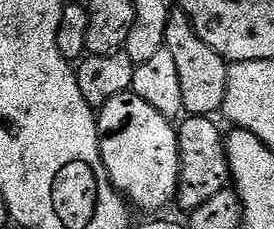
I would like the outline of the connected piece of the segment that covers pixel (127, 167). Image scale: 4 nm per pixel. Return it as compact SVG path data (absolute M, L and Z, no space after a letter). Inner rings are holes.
M130 91L114 95L110 103L99 106L96 126L100 136L100 158L108 178L129 206L137 210L171 206L180 178L177 126L169 118L158 115L146 99L138 99L138 95Z

